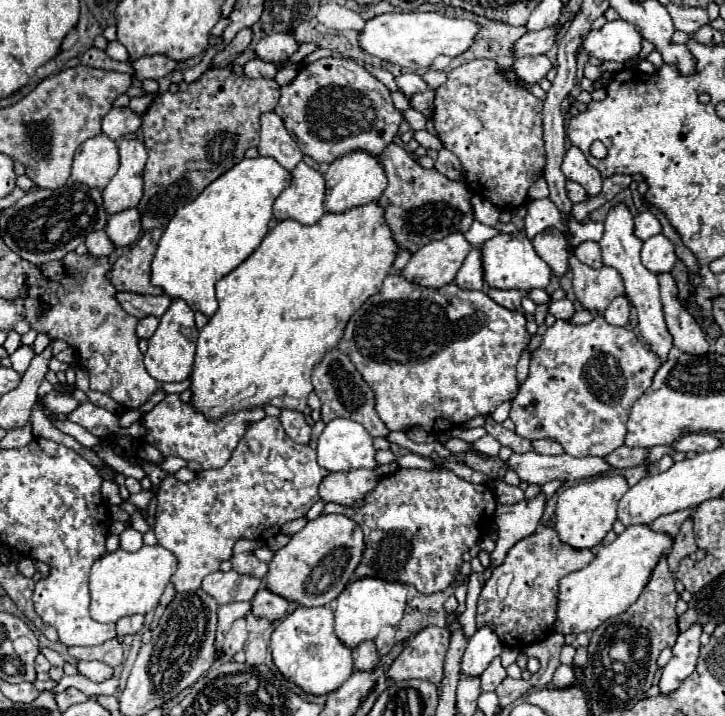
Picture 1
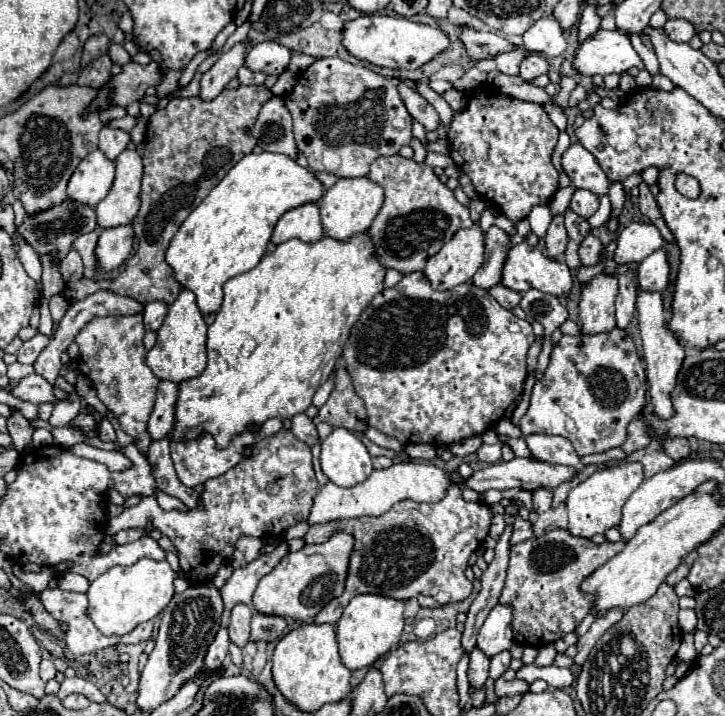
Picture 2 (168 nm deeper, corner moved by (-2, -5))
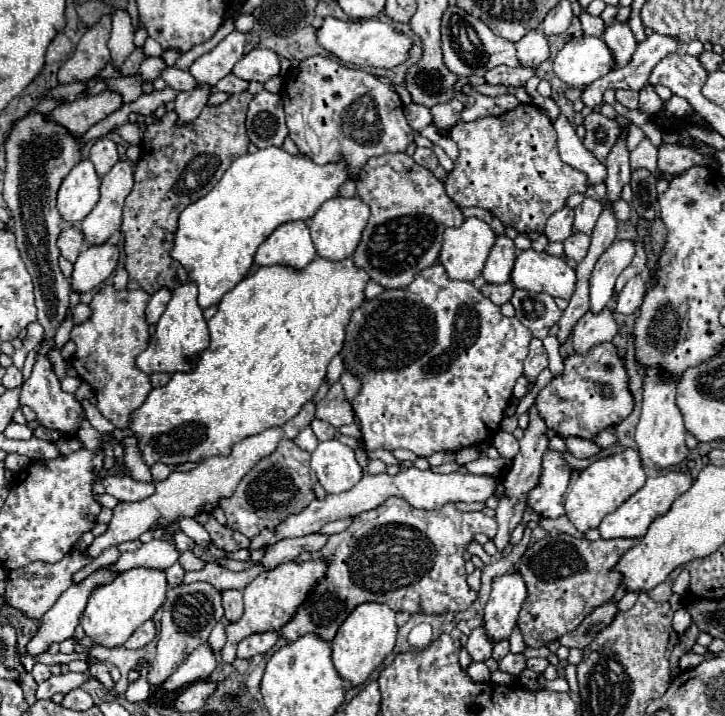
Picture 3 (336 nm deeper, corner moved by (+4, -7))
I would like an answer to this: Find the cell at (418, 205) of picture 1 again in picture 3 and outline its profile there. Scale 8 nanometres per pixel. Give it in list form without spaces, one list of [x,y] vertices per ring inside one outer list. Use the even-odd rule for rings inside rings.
[[[402,152],[370,158],[356,180],[356,192],[370,206],[372,214],[354,252],[354,264],[364,268],[384,288],[408,286],[420,270],[436,262],[444,230],[464,222],[444,184]]]

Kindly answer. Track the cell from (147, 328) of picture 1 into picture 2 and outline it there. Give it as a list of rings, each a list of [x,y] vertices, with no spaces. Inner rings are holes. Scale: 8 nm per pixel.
[[[150,302],[144,306],[144,326],[146,330],[158,330],[164,322],[168,306],[164,302]]]

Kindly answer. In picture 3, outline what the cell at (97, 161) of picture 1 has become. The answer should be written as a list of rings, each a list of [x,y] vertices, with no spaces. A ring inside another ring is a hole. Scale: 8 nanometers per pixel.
[[[86,158],[76,164],[58,190],[58,210],[70,224],[82,222],[100,198],[100,176]]]

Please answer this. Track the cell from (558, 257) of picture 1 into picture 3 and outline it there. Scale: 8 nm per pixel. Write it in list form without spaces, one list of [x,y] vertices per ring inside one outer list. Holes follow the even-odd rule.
[[[562,208],[562,210],[554,212],[548,218],[546,228],[544,228],[546,238],[550,242],[564,242],[572,232],[572,218],[574,218],[574,212],[570,208]]]

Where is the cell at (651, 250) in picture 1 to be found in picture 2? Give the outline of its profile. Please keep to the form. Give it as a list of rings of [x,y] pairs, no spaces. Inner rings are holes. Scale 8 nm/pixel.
[[[656,250],[638,264],[638,290],[662,292],[668,286],[666,250]]]

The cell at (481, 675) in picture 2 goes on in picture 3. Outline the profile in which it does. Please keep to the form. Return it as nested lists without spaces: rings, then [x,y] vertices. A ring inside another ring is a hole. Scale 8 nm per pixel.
[[[482,626],[472,630],[472,634],[468,636],[466,650],[468,650],[472,662],[486,662],[492,656],[492,642],[488,640],[488,636],[486,636]]]

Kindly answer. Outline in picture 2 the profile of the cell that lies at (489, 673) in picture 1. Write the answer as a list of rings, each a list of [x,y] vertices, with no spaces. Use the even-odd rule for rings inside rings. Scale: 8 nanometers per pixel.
[[[504,650],[502,654],[496,654],[494,658],[492,658],[492,662],[490,662],[490,678],[500,678],[502,676],[502,672],[504,670],[508,670],[508,666],[510,666],[510,652],[508,650]]]

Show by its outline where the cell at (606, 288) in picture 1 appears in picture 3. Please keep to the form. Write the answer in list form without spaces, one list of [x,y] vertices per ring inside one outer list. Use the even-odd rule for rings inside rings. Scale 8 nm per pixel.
[[[604,308],[602,312],[586,312],[574,326],[572,342],[576,352],[586,352],[594,344],[608,342],[616,336],[618,326],[614,322],[614,314],[610,308]]]

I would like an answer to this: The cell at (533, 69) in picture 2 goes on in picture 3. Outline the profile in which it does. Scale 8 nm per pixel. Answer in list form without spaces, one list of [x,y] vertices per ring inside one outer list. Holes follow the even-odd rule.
[[[456,4],[448,6],[442,20],[442,50],[444,50],[446,66],[458,76],[472,76],[472,74],[484,76],[486,70],[494,68],[496,64],[520,66],[520,60],[516,56],[516,48],[512,42],[496,36],[482,20],[464,12]]]

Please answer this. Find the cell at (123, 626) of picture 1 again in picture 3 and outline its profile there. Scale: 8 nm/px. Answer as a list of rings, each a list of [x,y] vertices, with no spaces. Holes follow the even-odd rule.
[[[148,620],[148,622],[144,622],[144,624],[124,642],[124,648],[142,648],[142,646],[146,646],[150,640],[154,640],[154,636],[156,636],[156,628],[154,628],[152,620]]]

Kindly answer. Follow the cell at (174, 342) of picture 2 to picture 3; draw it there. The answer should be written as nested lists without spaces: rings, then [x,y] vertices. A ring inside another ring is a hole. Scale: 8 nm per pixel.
[[[192,282],[180,286],[172,292],[172,298],[170,298],[164,314],[156,324],[154,338],[150,340],[148,348],[136,358],[136,366],[142,372],[146,372],[146,374],[154,374],[154,372],[176,374],[176,372],[192,372],[194,370],[196,358],[202,354],[202,350],[208,348],[208,342],[210,342],[208,326],[206,326],[206,320],[202,318],[202,310],[196,304],[196,296],[198,296],[198,288]]]

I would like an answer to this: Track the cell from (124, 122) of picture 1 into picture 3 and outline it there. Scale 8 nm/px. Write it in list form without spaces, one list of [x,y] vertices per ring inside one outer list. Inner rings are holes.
[[[98,138],[90,148],[90,160],[94,162],[94,168],[100,176],[110,172],[110,168],[118,162],[116,142],[110,138]]]

